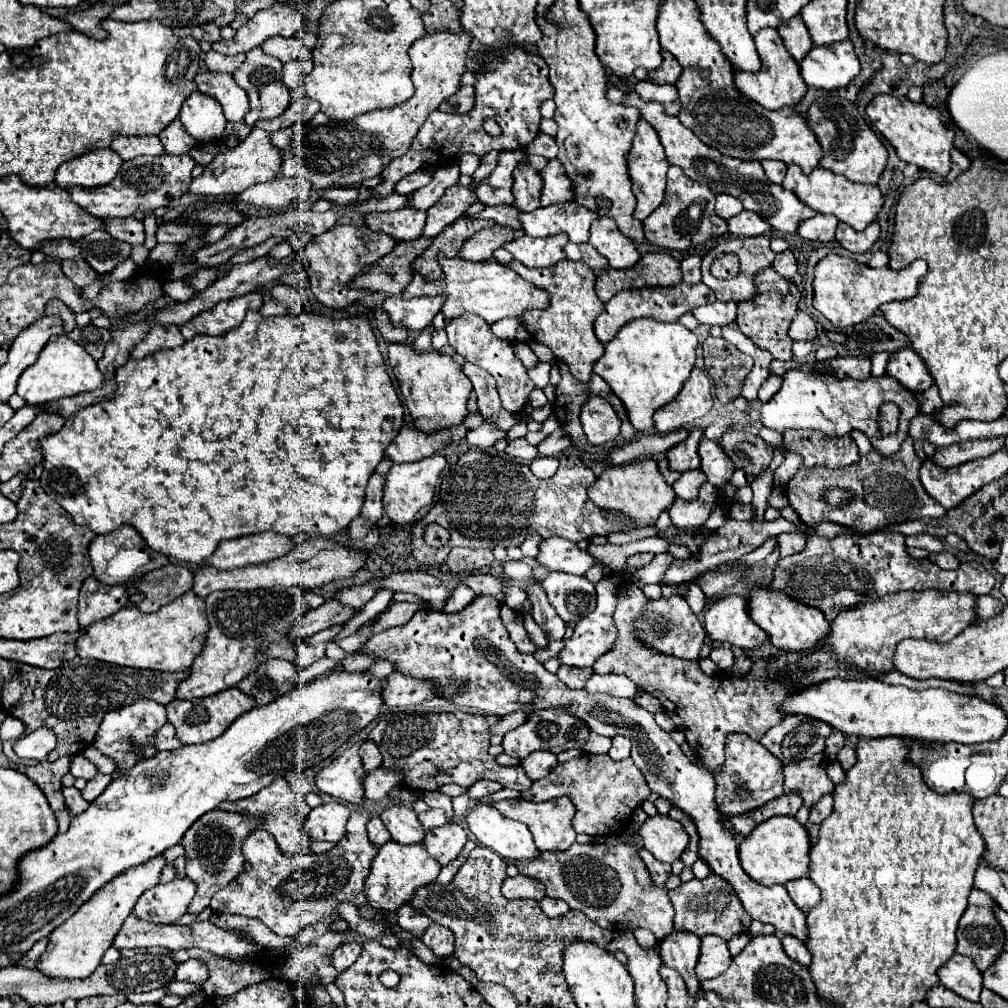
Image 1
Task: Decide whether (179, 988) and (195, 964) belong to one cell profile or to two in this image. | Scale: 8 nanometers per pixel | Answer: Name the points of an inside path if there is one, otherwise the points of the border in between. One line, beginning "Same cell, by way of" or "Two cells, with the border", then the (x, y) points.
Two cells, with the border (174, 980), (189, 982), (190, 984), (202, 985), (203, 987)

